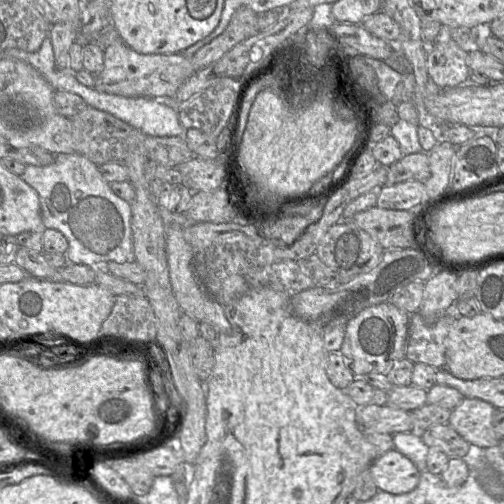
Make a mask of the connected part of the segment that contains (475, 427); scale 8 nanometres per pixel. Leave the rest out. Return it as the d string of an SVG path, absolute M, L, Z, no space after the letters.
M463 398L462 402L451 410L448 424L452 427L469 445L470 450L466 457L471 458L482 449L497 447L500 440L493 429L493 417L497 409L490 403L474 398Z

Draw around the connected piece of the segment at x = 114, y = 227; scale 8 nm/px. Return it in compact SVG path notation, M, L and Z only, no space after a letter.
M79 153L55 155L52 164L44 167L25 165L21 178L39 195L42 223L44 228L60 231L68 241L66 258L68 263L84 264L107 270L108 262L134 262L135 255L132 243L131 204L112 191L99 171L99 166Z

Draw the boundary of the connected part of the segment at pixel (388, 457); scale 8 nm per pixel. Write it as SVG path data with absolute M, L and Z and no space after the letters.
M395 449L376 458L369 468L378 491L393 495L412 491L420 480L416 466Z

